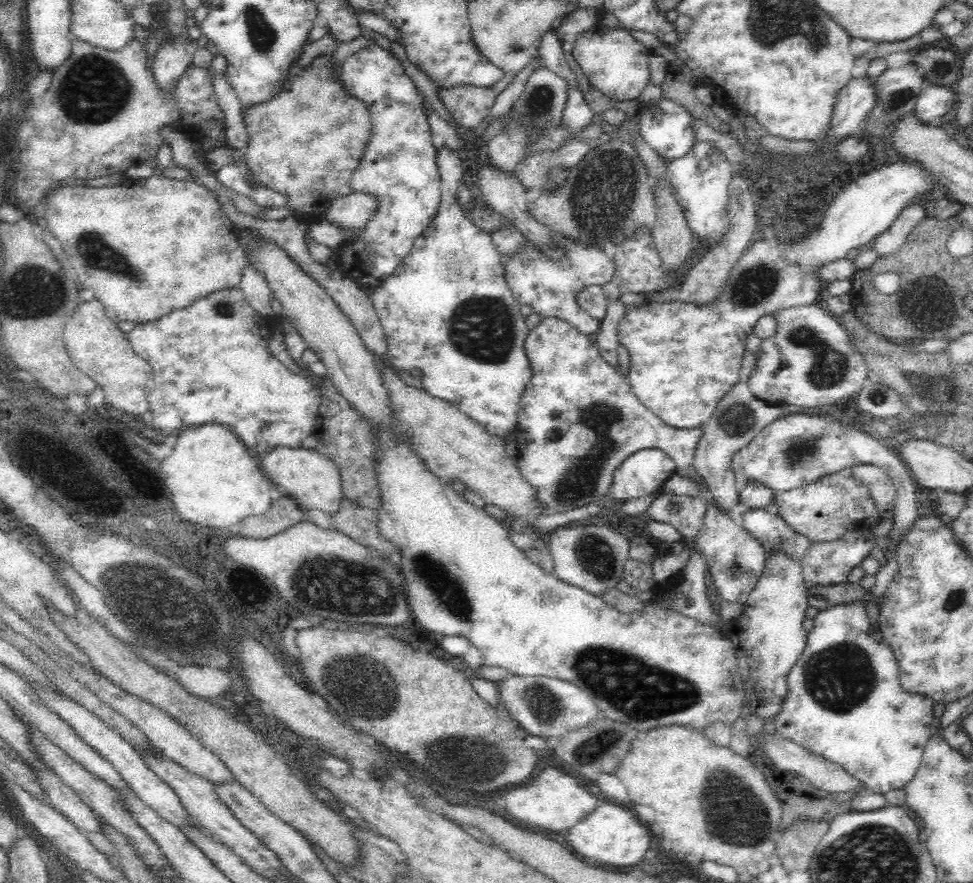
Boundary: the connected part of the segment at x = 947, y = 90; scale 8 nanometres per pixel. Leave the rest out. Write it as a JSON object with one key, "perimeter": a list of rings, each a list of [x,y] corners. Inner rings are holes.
{"perimeter":[[[924,86],[922,94],[918,96],[918,104],[914,108],[916,116],[924,122],[938,122],[938,118],[942,118],[944,114],[948,114],[948,110],[954,106],[954,86]]]}

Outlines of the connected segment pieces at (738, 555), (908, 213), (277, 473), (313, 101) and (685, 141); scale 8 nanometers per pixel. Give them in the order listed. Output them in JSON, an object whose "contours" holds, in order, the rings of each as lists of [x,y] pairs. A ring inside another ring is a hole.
{"contours":[[[[706,490],[706,494],[702,494],[702,498],[706,500],[704,524],[700,526],[696,538],[682,552],[678,552],[676,556],[660,556],[660,564],[656,568],[658,586],[668,584],[668,580],[672,576],[682,572],[686,568],[692,552],[700,552],[702,560],[710,568],[710,574],[712,574],[712,580],[714,580],[714,586],[716,586],[718,594],[724,598],[722,602],[724,604],[726,602],[746,604],[750,592],[756,588],[756,584],[760,582],[760,578],[764,574],[768,554],[766,554],[764,546],[760,544],[760,540],[756,540],[748,530],[744,530],[742,526],[734,526],[734,522],[728,518],[728,514],[716,506],[716,502],[708,494],[708,490]]],[[[920,200],[914,202],[910,206],[906,206],[898,220],[880,236],[876,236],[870,244],[870,250],[876,250],[878,258],[882,256],[890,256],[892,252],[896,252],[902,244],[906,244],[910,232],[914,230],[914,226],[918,226],[918,222],[922,222],[928,214],[926,214],[926,202],[928,200]]],[[[302,446],[274,448],[268,456],[262,458],[262,470],[274,480],[274,484],[280,484],[304,512],[322,510],[326,514],[336,514],[340,510],[340,502],[344,498],[340,470],[328,456],[320,454],[318,450],[306,450]]],[[[332,54],[314,58],[314,62],[308,64],[298,76],[292,76],[288,84],[284,84],[284,88],[280,88],[280,92],[272,96],[272,100],[248,108],[248,112],[242,112],[248,130],[248,144],[246,150],[242,150],[244,162],[248,162],[248,168],[264,186],[284,194],[288,198],[286,208],[298,212],[296,216],[304,218],[310,226],[326,214],[334,200],[354,194],[354,188],[350,188],[348,182],[358,170],[370,142],[368,108],[360,100],[344,92],[340,78],[332,72],[330,64]]],[[[662,98],[652,108],[640,108],[638,110],[638,118],[640,118],[642,140],[652,150],[656,150],[656,154],[660,154],[660,158],[664,158],[666,162],[672,162],[672,160],[678,160],[682,156],[688,156],[692,146],[696,146],[696,130],[692,130],[694,114],[688,112],[684,106],[668,100],[668,98]]]]}

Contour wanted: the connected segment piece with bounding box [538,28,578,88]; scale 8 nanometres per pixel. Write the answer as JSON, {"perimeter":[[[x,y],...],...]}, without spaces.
{"perimeter":[[[546,30],[540,36],[540,46],[538,46],[538,56],[542,58],[542,66],[556,72],[558,76],[562,76],[570,88],[576,88],[576,74],[570,70],[568,60],[566,60],[566,52],[562,52],[562,40],[558,38],[556,30]]]}

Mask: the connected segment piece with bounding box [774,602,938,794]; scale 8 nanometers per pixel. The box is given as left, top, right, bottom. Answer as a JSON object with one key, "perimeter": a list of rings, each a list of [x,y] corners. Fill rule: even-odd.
{"perimeter":[[[846,602],[846,604],[840,604],[840,606],[834,606],[834,608],[828,608],[828,610],[820,612],[814,618],[814,630],[808,634],[808,644],[804,648],[804,654],[800,656],[798,664],[792,666],[792,672],[788,672],[788,700],[784,700],[784,708],[776,716],[774,726],[776,726],[776,730],[782,738],[802,746],[806,752],[824,756],[830,762],[836,762],[838,766],[842,766],[850,776],[854,776],[858,782],[862,782],[868,788],[870,794],[884,794],[888,790],[904,790],[904,786],[914,778],[914,774],[920,768],[922,754],[926,750],[928,738],[932,736],[930,728],[938,726],[938,718],[934,718],[934,708],[932,708],[936,704],[934,700],[930,700],[922,694],[910,694],[902,688],[902,684],[900,684],[900,666],[898,666],[896,654],[886,644],[878,644],[872,638],[872,632],[874,632],[874,626],[868,620],[868,610],[866,610],[864,602]]]}

